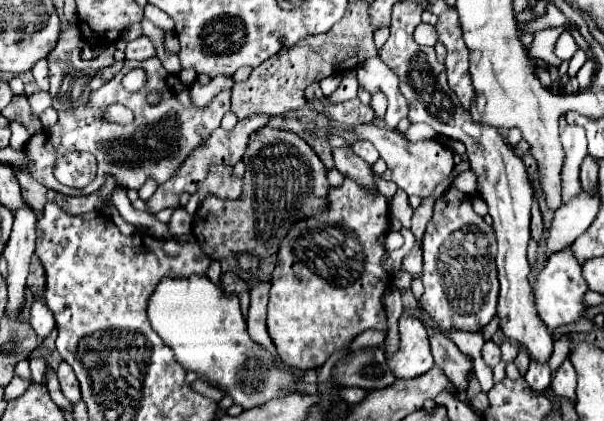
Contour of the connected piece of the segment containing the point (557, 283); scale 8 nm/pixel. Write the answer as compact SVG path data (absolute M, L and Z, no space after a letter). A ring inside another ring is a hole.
M570 249L564 255L552 255L552 259L548 259L546 267L542 271L538 271L536 283L532 287L536 313L538 313L540 321L548 327L548 331L580 319L582 311L586 309L582 303L582 297L586 291L588 291L588 285L584 283L582 269L576 267L576 263L572 263L572 251Z

